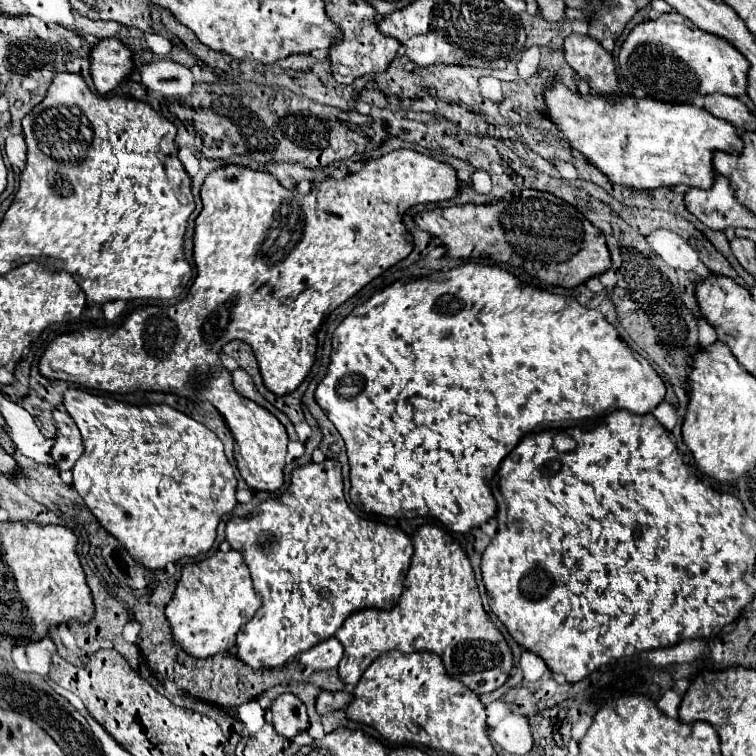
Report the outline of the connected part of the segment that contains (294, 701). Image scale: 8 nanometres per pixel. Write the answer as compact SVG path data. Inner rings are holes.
M291 693L279 695L269 707L269 713L275 731L287 739L293 739L309 727L309 717L303 701Z

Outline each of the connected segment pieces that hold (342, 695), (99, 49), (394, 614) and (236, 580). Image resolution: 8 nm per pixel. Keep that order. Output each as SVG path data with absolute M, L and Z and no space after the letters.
M321 691L315 699L315 707L319 715L325 715L329 711L345 709L351 701L351 695L347 691Z
M117 37L101 39L91 51L91 75L99 93L115 89L133 69L133 53Z
M423 525L417 529L413 535L413 559L411 567L407 571L405 579L405 589L399 599L399 603L389 609L389 611L377 611L377 609L365 609L365 611L355 611L345 619L341 625L341 631L337 631L337 639L343 645L343 659L339 663L339 677L345 685L357 685L359 679L363 677L365 669L385 651L389 649L399 649L401 653L413 653L413 651L431 651L437 653L443 659L443 665L449 675L465 683L469 689L473 689L477 695L491 693L497 687L501 687L507 677L511 675L513 669L513 655L511 649L507 647L505 637L501 631L493 625L489 615L485 613L481 605L481 595L477 589L477 581L471 569L471 563L467 555L463 553L461 545L449 537L445 529L439 525Z
M229 549L227 553L217 551L207 559L185 565L165 613L175 643L193 657L211 657L235 645L237 631L257 613L259 607L261 595L253 589L253 579L245 567L243 555Z

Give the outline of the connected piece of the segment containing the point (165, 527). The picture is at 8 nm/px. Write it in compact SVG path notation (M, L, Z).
M71 387L65 391L65 399L63 399L67 413L75 419L81 435L83 435L83 445L85 445L85 453L79 457L79 461L73 467L73 487L75 491L83 497L85 505L89 507L89 511L97 517L97 521L115 537L119 539L125 549L129 551L129 555L137 561L143 563L147 569L163 569L167 563L175 563L183 557L197 557L199 553L207 553L217 537L217 523L221 521L221 515L229 513L235 505L235 489L237 489L237 479L233 473L233 467L229 465L225 453L223 453L223 443L219 441L219 437L207 429L205 425L197 423L195 419L187 417L185 413L169 407L169 405L131 405L131 403L123 403L117 401L111 395L95 395L87 389L79 389L79 387Z

